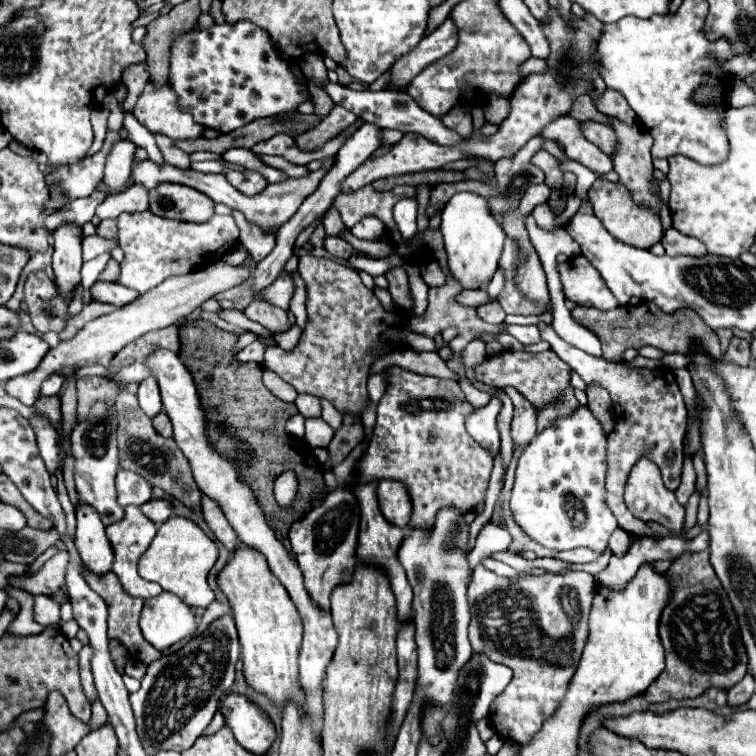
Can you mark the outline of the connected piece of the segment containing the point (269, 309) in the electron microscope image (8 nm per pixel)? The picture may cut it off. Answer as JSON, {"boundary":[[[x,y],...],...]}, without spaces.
{"boundary":[[[256,294],[252,298],[252,302],[248,304],[248,308],[244,310],[244,314],[254,320],[254,322],[260,322],[262,326],[266,326],[272,334],[276,332],[284,332],[290,328],[288,324],[288,318],[286,318],[286,312],[278,306],[272,306],[270,302],[266,302],[264,298],[260,298],[260,294]]]}

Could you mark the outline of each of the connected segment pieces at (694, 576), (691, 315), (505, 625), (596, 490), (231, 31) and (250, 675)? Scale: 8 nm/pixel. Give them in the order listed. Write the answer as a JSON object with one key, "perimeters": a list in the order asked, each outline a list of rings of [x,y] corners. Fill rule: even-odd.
{"perimeters":[[[[708,550],[684,552],[678,556],[668,568],[668,580],[672,582],[672,596],[660,618],[660,638],[666,650],[666,668],[648,686],[648,700],[662,702],[668,698],[694,698],[710,686],[728,690],[740,682],[740,678],[744,678],[748,654],[740,638],[736,612],[710,566]]],[[[645,301],[635,306],[634,310],[630,310],[629,306],[618,306],[609,311],[576,306],[572,310],[572,318],[576,324],[584,326],[586,330],[594,332],[600,338],[602,358],[608,362],[622,360],[626,350],[630,348],[638,350],[643,346],[656,346],[656,348],[662,348],[664,352],[684,354],[684,350],[688,350],[688,342],[692,342],[692,338],[700,338],[700,342],[704,342],[704,348],[712,354],[712,358],[722,358],[716,332],[710,326],[706,326],[704,320],[692,308],[678,308],[676,312],[668,314],[668,312],[660,310],[653,302]],[[604,314],[606,314],[606,318],[604,318]]],[[[478,564],[468,586],[470,602],[470,644],[476,654],[486,654],[490,660],[504,664],[514,670],[514,676],[504,692],[496,696],[490,708],[492,726],[508,742],[518,742],[522,746],[530,744],[536,732],[540,732],[544,720],[548,720],[564,700],[568,684],[578,668],[578,660],[584,650],[588,636],[588,612],[592,606],[594,576],[582,570],[566,572],[544,572],[544,574],[522,574],[518,578],[502,578],[492,570]]],[[[582,404],[570,416],[556,418],[524,446],[510,498],[514,522],[524,534],[558,552],[578,546],[606,550],[612,532],[618,528],[616,516],[606,504],[606,446],[608,436],[600,420]],[[568,496],[574,496],[578,506]]],[[[252,22],[222,24],[208,30],[192,30],[182,34],[170,52],[170,80],[178,94],[182,110],[190,112],[194,120],[206,128],[216,128],[220,132],[232,132],[256,118],[266,118],[294,110],[300,102],[306,100],[306,86],[302,88],[296,82],[296,76],[290,72],[290,64],[282,58],[276,46],[270,42],[270,36]]],[[[240,544],[226,566],[218,572],[216,584],[226,594],[236,620],[248,684],[266,694],[278,706],[284,706],[290,696],[300,698],[300,686],[296,686],[298,650],[302,642],[300,616],[296,614],[284,586],[272,574],[266,558],[258,550]]]]}

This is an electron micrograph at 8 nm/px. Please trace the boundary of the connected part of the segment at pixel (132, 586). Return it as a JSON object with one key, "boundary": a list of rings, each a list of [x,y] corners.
{"boundary":[[[126,506],[126,516],[124,516],[120,522],[116,522],[116,524],[106,526],[106,536],[108,536],[108,540],[110,540],[112,548],[114,548],[112,572],[118,576],[118,580],[120,580],[124,592],[130,594],[130,596],[144,598],[144,600],[150,600],[150,598],[158,596],[158,594],[162,592],[162,586],[156,584],[156,582],[148,582],[148,580],[144,580],[144,578],[138,574],[138,560],[140,560],[140,556],[148,550],[150,542],[154,540],[154,536],[156,536],[156,524],[154,524],[150,518],[146,518],[140,508],[136,508],[136,506]]]}

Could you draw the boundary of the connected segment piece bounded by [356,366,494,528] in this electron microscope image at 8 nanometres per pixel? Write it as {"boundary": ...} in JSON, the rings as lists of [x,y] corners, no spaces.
{"boundary":[[[388,368],[388,386],[378,404],[376,426],[370,438],[368,450],[362,454],[356,464],[356,474],[362,480],[400,480],[408,486],[414,512],[410,520],[410,528],[432,528],[434,516],[442,506],[458,506],[464,512],[474,510],[480,502],[486,500],[488,480],[494,464],[494,456],[482,448],[464,428],[466,418],[476,410],[456,384],[456,380],[436,378],[436,376],[420,376],[402,368]]]}

